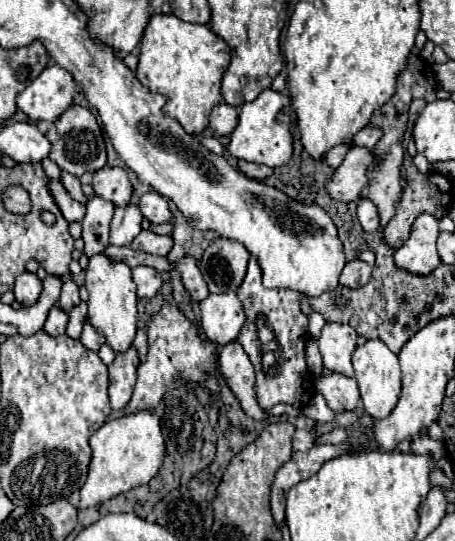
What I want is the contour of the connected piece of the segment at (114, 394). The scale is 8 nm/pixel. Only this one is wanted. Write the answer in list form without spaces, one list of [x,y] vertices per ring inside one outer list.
[[[131,348],[123,354],[117,354],[109,366],[109,400],[113,410],[123,410],[131,400],[133,386],[137,380],[137,350]]]

